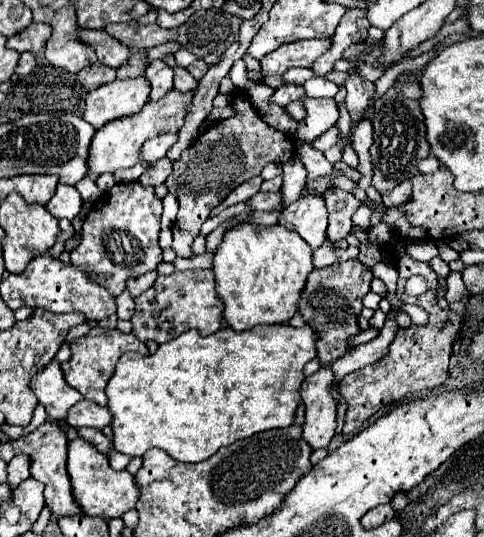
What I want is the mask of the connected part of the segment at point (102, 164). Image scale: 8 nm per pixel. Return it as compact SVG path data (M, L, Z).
M168 92L164 98L158 100L158 104L148 102L136 116L128 116L128 120L114 120L112 124L106 124L102 130L96 130L94 140L90 144L90 156L86 160L88 166L88 176L90 178L98 178L100 174L106 172L116 172L122 168L132 168L138 160L140 160L140 148L142 144L156 136L156 134L164 134L164 132L178 132L186 110L192 102L194 92Z

